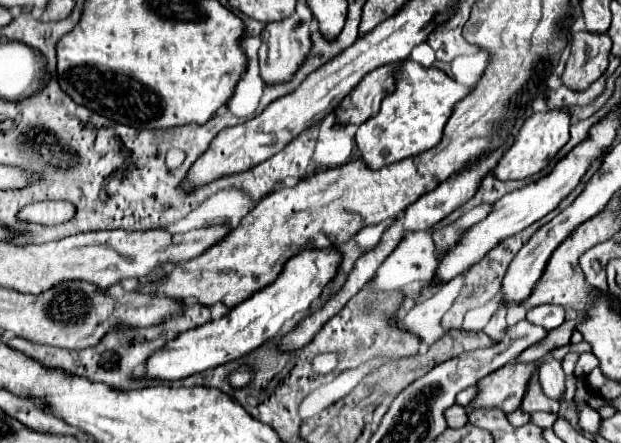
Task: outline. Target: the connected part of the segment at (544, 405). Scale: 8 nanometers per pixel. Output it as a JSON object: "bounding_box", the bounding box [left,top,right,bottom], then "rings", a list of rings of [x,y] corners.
{"bounding_box":[521,374,559,412],"rings":[[[537,374],[533,376],[533,380],[531,380],[531,384],[529,384],[529,390],[527,390],[527,396],[525,396],[525,400],[523,400],[521,410],[525,410],[525,412],[539,412],[539,410],[543,410],[543,412],[557,412],[557,410],[559,410],[559,402],[547,398],[547,396],[543,394]]]}

